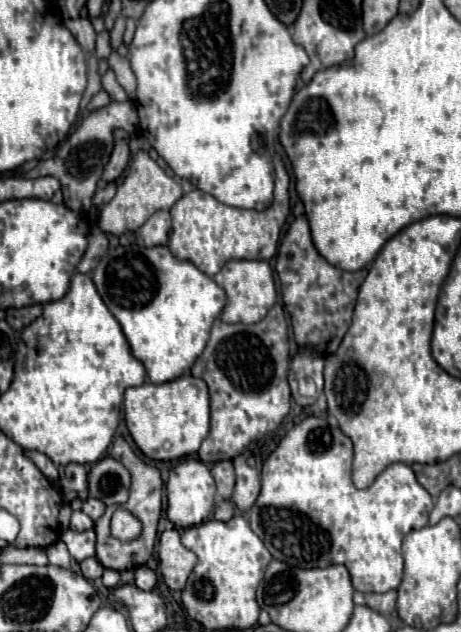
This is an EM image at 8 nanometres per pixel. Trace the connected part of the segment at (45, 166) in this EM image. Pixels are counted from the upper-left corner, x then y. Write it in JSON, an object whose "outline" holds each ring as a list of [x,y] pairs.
{"outline":[[[112,102],[104,108],[92,110],[78,126],[78,130],[70,136],[70,140],[58,150],[58,156],[50,160],[42,160],[36,168],[32,168],[26,176],[28,178],[40,178],[40,176],[54,176],[62,184],[64,192],[64,204],[68,208],[74,208],[76,212],[88,212],[92,206],[92,196],[96,190],[96,182],[102,176],[102,170],[106,166],[106,152],[108,158],[114,148],[114,130],[134,130],[138,126],[138,114],[134,102]]]}

